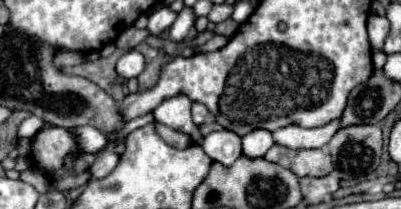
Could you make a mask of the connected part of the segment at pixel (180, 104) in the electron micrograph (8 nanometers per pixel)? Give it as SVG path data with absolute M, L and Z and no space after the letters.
M177 96L161 102L161 106L153 110L153 116L155 122L165 124L177 132L191 134L195 144L201 144L203 136L199 134L199 128L191 122L191 100L187 96Z

